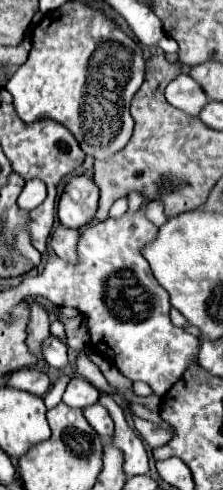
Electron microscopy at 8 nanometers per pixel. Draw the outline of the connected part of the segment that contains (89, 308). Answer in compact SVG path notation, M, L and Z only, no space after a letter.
M141 205L135 213L125 213L121 219L109 217L103 223L87 225L81 231L77 243L77 263L65 263L65 259L59 259L55 253L49 253L45 269L37 277L23 281L25 291L21 299L41 295L49 299L55 307L75 307L81 315L87 317L91 345L111 357L121 375L131 381L145 381L153 389L153 395L163 397L197 357L201 343L185 329L175 327L169 319L169 293L157 283L149 269L149 263L141 255L141 247L153 241L153 235L157 235L157 227L145 217L145 205Z

